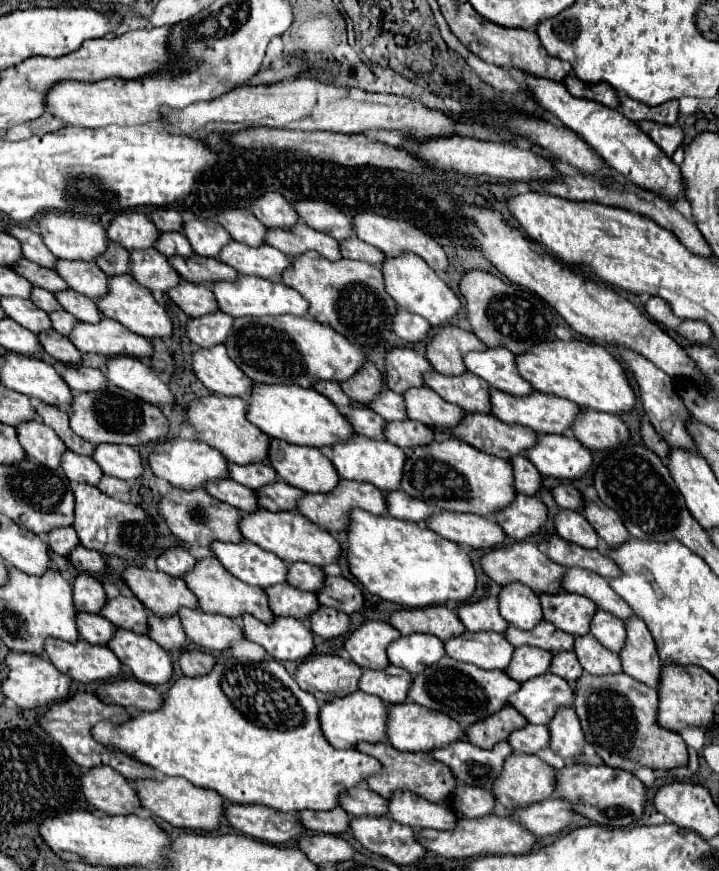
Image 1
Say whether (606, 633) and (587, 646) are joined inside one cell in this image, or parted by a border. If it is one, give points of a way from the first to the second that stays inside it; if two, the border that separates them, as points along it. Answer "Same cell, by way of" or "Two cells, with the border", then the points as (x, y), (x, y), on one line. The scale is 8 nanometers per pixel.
Two cells, with the border (590, 632), (593, 637), (597, 638), (597, 641), (599, 641), (599, 643), (603, 645), (604, 648), (610, 649), (612, 652), (619, 654)

